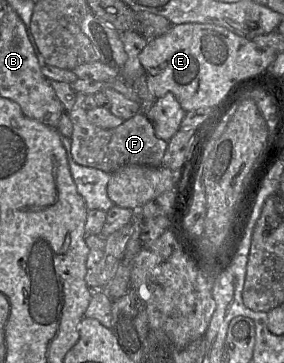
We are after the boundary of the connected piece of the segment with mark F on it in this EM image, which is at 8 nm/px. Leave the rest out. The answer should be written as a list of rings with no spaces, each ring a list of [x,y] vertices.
[[[76,93],[76,101],[68,114],[73,125],[70,137],[71,154],[78,165],[99,169],[109,174],[127,165],[163,166],[162,160],[168,142],[155,135],[153,124],[146,115],[140,112],[116,128],[102,129],[87,119],[87,111],[84,109],[85,97],[83,93]]]

